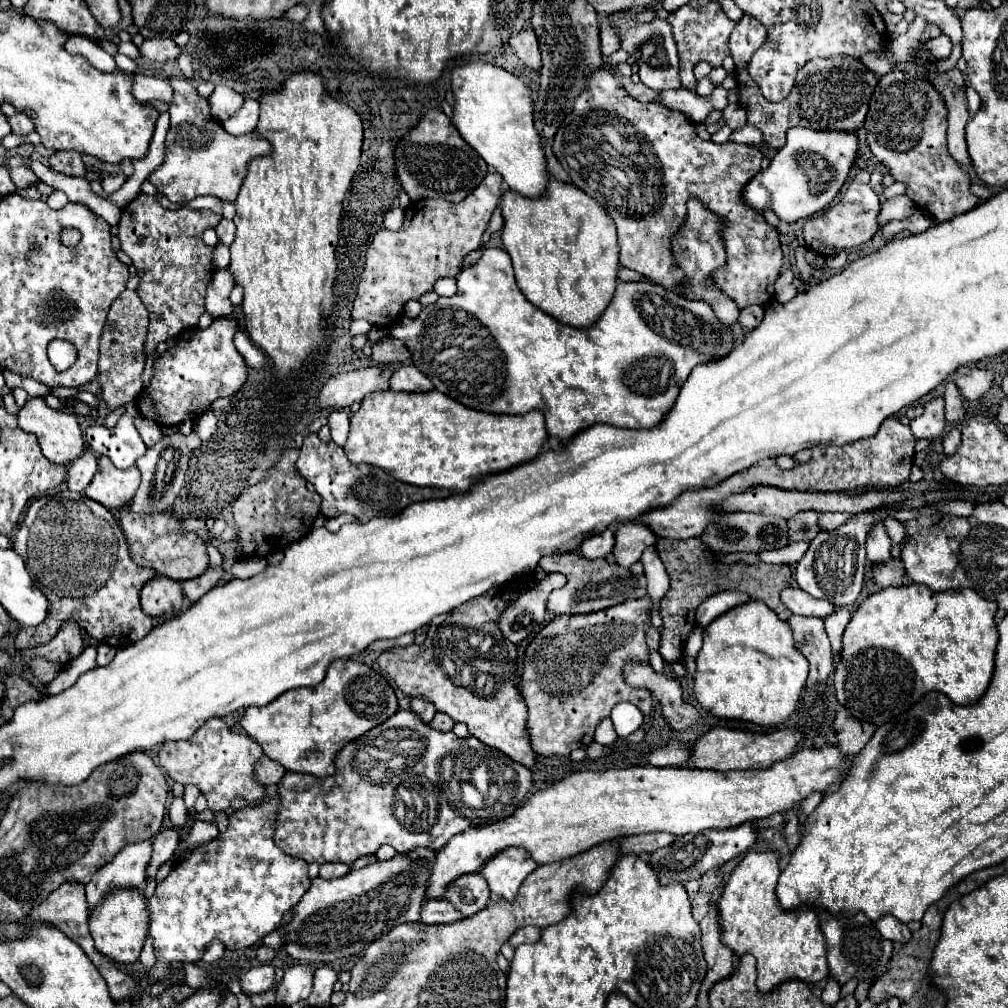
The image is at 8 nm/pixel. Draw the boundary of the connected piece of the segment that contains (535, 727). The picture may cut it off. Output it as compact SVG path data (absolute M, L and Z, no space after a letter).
M648 595L640 597L640 599L632 599L628 603L620 603L616 607L610 607L608 611L598 611L598 613L592 613L592 615L562 615L560 619L552 619L534 639L532 643L528 645L526 649L526 663L524 663L524 673L522 673L522 683L520 683L520 691L522 691L522 697L528 705L528 733L530 733L530 739L532 739L532 749L538 753L538 755L570 755L576 747L582 745L582 739L584 739L584 747L588 747L594 739L594 729L596 725L604 719L604 717L610 717L610 711L616 703L620 701L628 701L628 703L634 703L644 715L648 715L652 711L652 695L648 689L634 689L630 687L626 681L624 681L624 665L626 663L644 663L648 661L648 645L646 645L646 629L650 627L650 611L652 611L652 599Z

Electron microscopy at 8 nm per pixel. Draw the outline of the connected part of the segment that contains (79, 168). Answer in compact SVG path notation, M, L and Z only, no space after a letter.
M60 151L60 153L54 153L50 159L48 159L50 167L58 173L64 173L64 175L74 175L74 177L84 177L86 173L86 167L80 159L80 153L76 151Z

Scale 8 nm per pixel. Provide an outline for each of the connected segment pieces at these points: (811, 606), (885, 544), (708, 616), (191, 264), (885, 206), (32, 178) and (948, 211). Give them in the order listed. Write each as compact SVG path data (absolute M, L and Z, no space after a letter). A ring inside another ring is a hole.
M788 587L782 591L782 603L796 615L808 615L808 617L820 617L826 619L836 611L836 607L826 599L814 599L800 587Z
M878 521L872 525L872 529L868 531L868 539L866 539L866 553L868 553L868 563L884 563L890 557L890 547L892 541L886 533L884 521Z
M722 591L722 593L716 593L712 597L708 597L696 611L696 621L700 627L708 627L708 623L712 623L716 617L724 615L726 611L742 605L742 603L748 603L750 597L746 593L740 593L740 591Z
M146 193L136 195L128 207L122 209L118 239L122 251L132 259L132 265L142 269L136 293L150 313L146 355L168 337L176 337L182 331L196 327L198 317L204 313L204 293L212 279L212 247L204 245L200 235L206 227L216 227L220 219L220 215L206 209L166 209L156 201L156 195Z
M906 195L892 197L892 199L882 203L880 225L888 223L888 221L894 221L894 219L906 219L906 215L910 215L912 211L914 211L914 203Z
M18 155L10 157L6 161L6 165L8 165L12 181L14 181L14 185L18 189L28 189L28 187L32 187L38 181L38 177L24 165L24 157L18 157Z
M894 69L878 79L864 121L872 155L888 169L894 181L906 185L906 195L916 207L928 211L936 221L946 221L948 217L952 219L958 213L970 211L980 201L970 191L970 175L962 171L946 149L946 115L946 103L928 79L922 83L910 73Z

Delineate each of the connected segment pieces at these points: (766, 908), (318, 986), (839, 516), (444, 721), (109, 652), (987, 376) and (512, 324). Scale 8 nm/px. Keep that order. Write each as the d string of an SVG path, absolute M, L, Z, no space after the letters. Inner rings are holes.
M748 853L740 865L732 871L728 883L724 885L724 891L716 903L718 913L720 913L720 929L722 929L722 943L732 949L736 955L746 955L752 953L756 957L756 969L758 969L758 979L756 985L760 991L768 993L776 989L784 981L804 981L804 983L818 983L820 979L828 977L828 963L826 963L826 939L820 931L818 917L810 907L802 907L796 911L784 911L778 905L778 899L774 895L776 889L776 879L780 875L778 869L778 855L776 853Z
M324 965L320 969L316 969L314 973L314 989L312 995L308 997L308 1005L330 1005L330 995L332 995L332 987L338 981L338 973Z
M819 513L819 523L824 523L824 531L833 531L853 517L848 513Z
M436 713L430 725L436 727L438 731L450 731L450 729L454 727L454 721L452 721L448 715L444 715L444 713Z
M98 643L96 651L98 651L98 659L96 659L98 665L108 665L114 659L114 655L116 655L116 649L106 645L106 643Z
M974 365L964 367L964 369L956 371L956 375L954 375L954 383L958 385L958 389L962 391L964 399L968 399L968 401L980 399L992 387L992 381L994 381L992 371L978 369ZM984 385L986 385L986 389L984 389Z
M488 247L482 253L482 257L480 257L480 261L476 265L466 267L466 269L460 271L460 275L458 275L458 293L456 295L452 295L452 297L440 297L438 303L434 303L430 307L424 307L416 319L400 317L392 325L390 335L396 337L396 339L404 339L408 343L408 349L412 351L414 365L420 367L420 371L434 383L434 387L438 391L446 393L454 401L458 401L458 403L462 403L462 405L466 405L470 409L478 409L478 411L484 411L484 413L496 413L496 415L522 415L522 413L538 409L546 417L548 435L550 437L558 437L564 443L568 443L580 431L584 431L584 429L588 429L592 425L598 425L598 423L608 423L608 425L628 427L628 429L636 429L636 427L638 429L650 429L650 427L658 427L662 423L662 419L666 417L666 413L676 403L676 397L680 393L678 387L684 385L684 381L688 379L690 371L696 365L718 361L718 359L726 357L728 351L732 351L732 347L734 347L732 329L728 325L722 325L716 319L716 315L714 315L714 311L712 311L712 307L708 303L686 299L684 295L674 293L670 289L664 289L660 285L654 285L650 281L640 281L640 283L624 283L624 281L620 281L618 289L616 289L616 295L610 301L610 307L606 307L604 315L592 327L576 329L576 327L564 325L564 323L556 321L552 315L540 311L536 305L532 305L522 295L522 291L518 289L516 279L514 279L510 255L504 249L500 249L500 247Z

